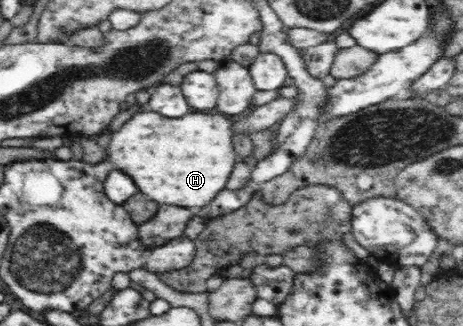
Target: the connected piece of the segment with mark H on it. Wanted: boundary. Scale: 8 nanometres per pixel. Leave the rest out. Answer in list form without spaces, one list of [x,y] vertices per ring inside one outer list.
[[[278,97],[261,106],[253,106],[247,115],[239,115],[237,119],[227,117],[227,114],[207,114],[199,111],[189,111],[179,119],[169,119],[160,113],[149,109],[131,115],[129,121],[124,123],[119,131],[113,132],[111,143],[107,148],[108,161],[115,170],[121,169],[123,173],[131,175],[149,199],[157,203],[171,203],[177,207],[205,207],[221,191],[231,175],[232,169],[239,160],[233,147],[233,137],[236,134],[250,135],[263,127],[276,127],[279,122],[294,108],[296,97]]]

